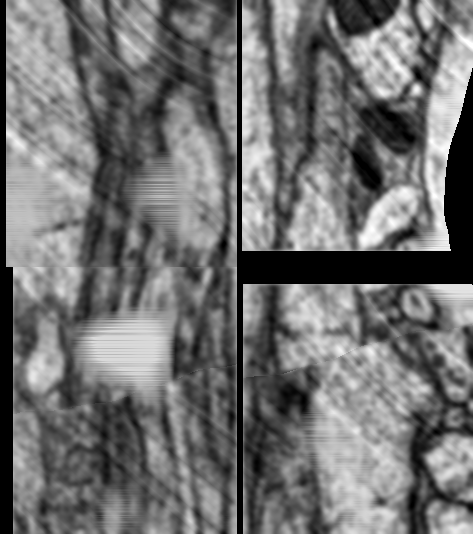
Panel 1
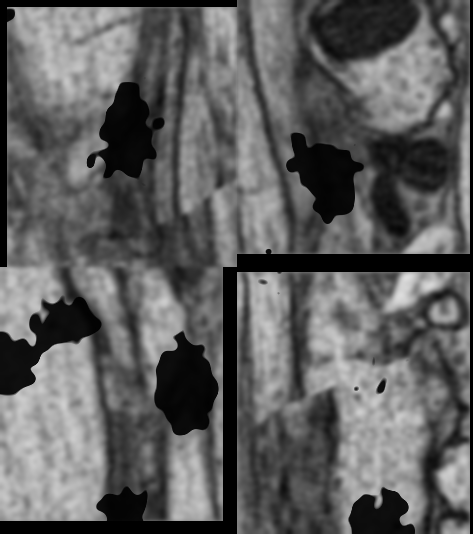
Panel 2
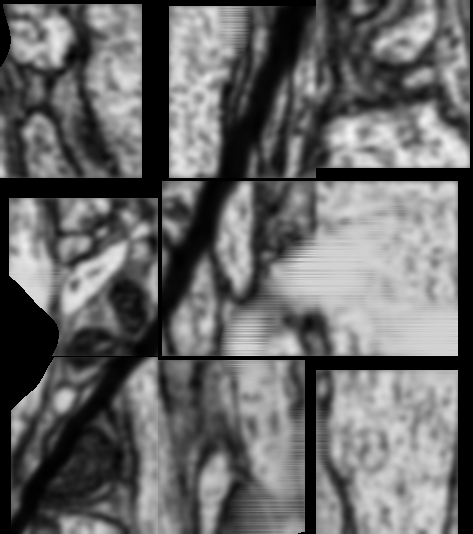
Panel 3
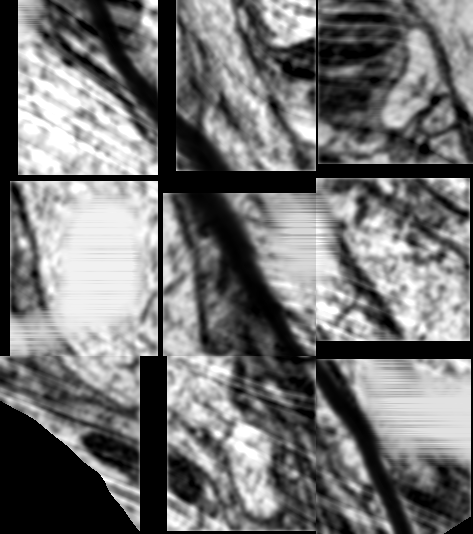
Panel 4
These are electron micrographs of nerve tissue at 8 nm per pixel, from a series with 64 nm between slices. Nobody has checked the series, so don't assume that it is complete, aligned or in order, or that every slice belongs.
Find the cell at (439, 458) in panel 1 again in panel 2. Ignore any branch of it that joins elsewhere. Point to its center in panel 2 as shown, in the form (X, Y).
(465, 475)

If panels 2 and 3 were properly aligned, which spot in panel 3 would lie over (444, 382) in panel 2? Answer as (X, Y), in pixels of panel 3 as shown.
(69, 143)

